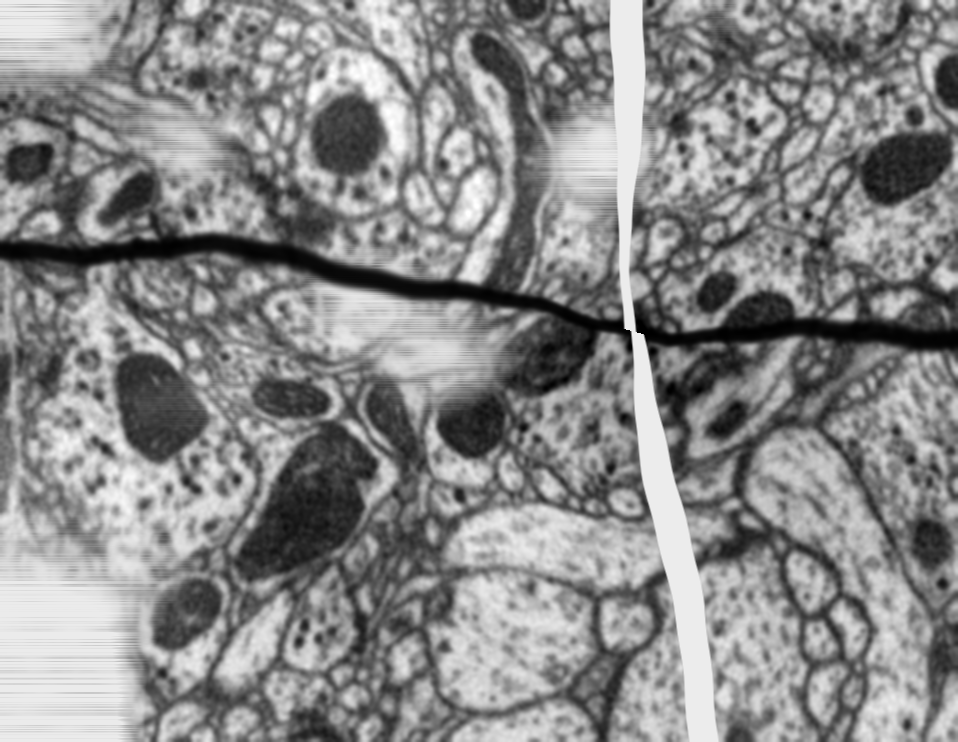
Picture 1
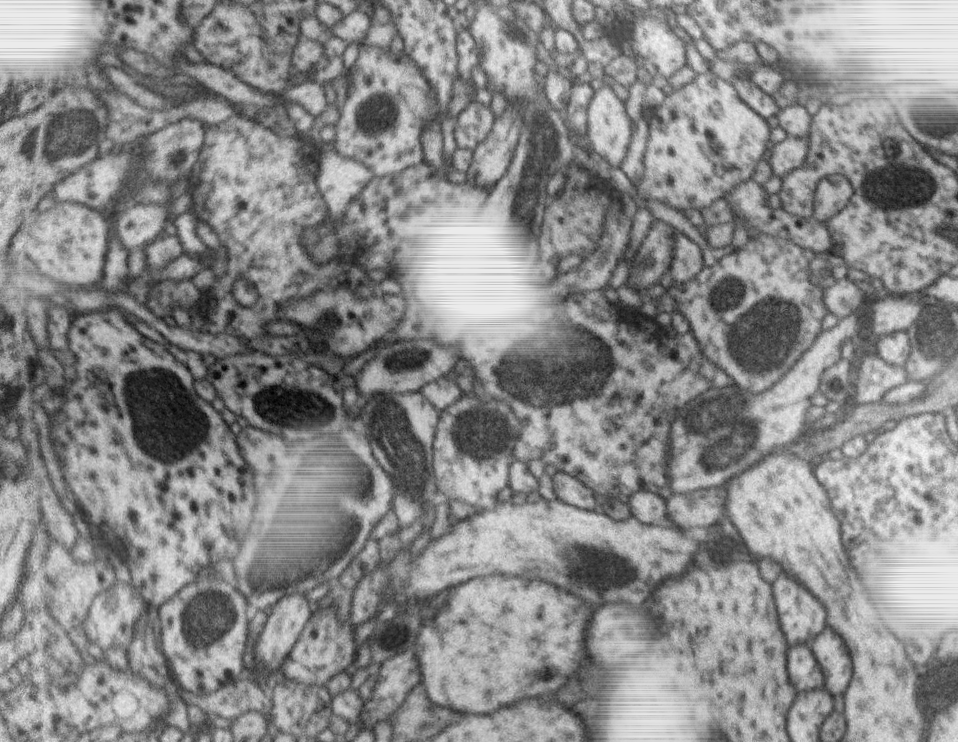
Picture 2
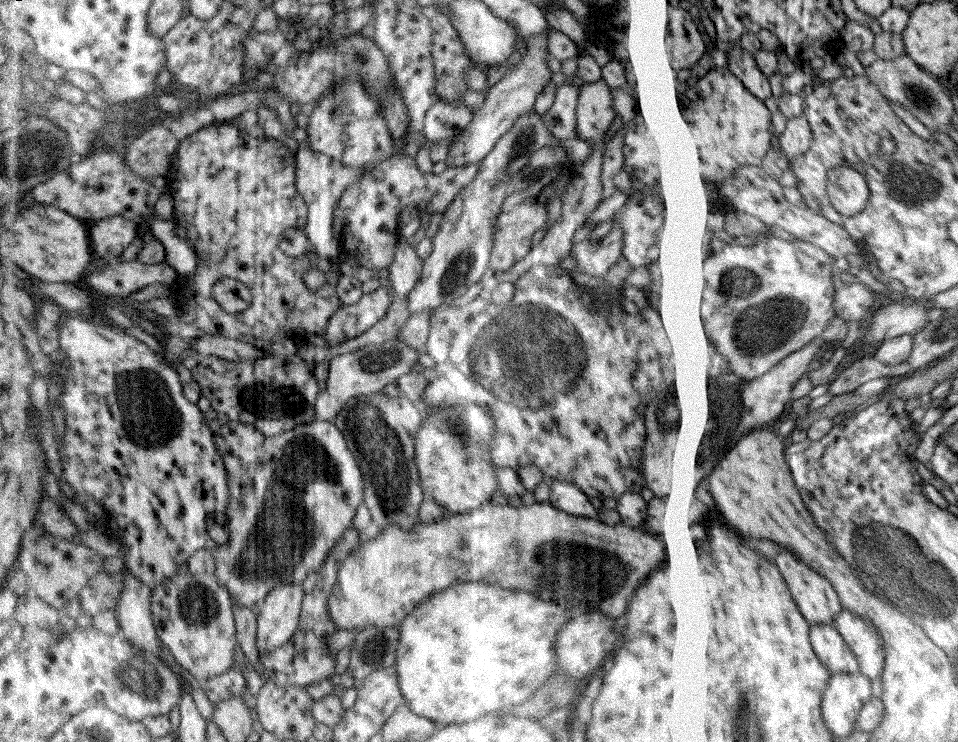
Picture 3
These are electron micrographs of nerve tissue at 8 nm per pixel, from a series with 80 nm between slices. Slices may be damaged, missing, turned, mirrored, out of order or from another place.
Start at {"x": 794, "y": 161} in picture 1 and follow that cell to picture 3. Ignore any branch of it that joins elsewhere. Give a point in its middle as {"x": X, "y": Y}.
{"x": 797, "y": 137}

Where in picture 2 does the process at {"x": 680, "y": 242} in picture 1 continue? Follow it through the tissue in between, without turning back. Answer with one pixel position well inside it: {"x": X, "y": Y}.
{"x": 655, "y": 258}

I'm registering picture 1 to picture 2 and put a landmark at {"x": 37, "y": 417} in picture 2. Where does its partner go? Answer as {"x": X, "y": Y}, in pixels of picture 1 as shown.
{"x": 24, "y": 406}

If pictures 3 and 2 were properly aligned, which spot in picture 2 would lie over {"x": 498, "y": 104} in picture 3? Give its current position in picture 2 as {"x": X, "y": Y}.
{"x": 513, "y": 109}

